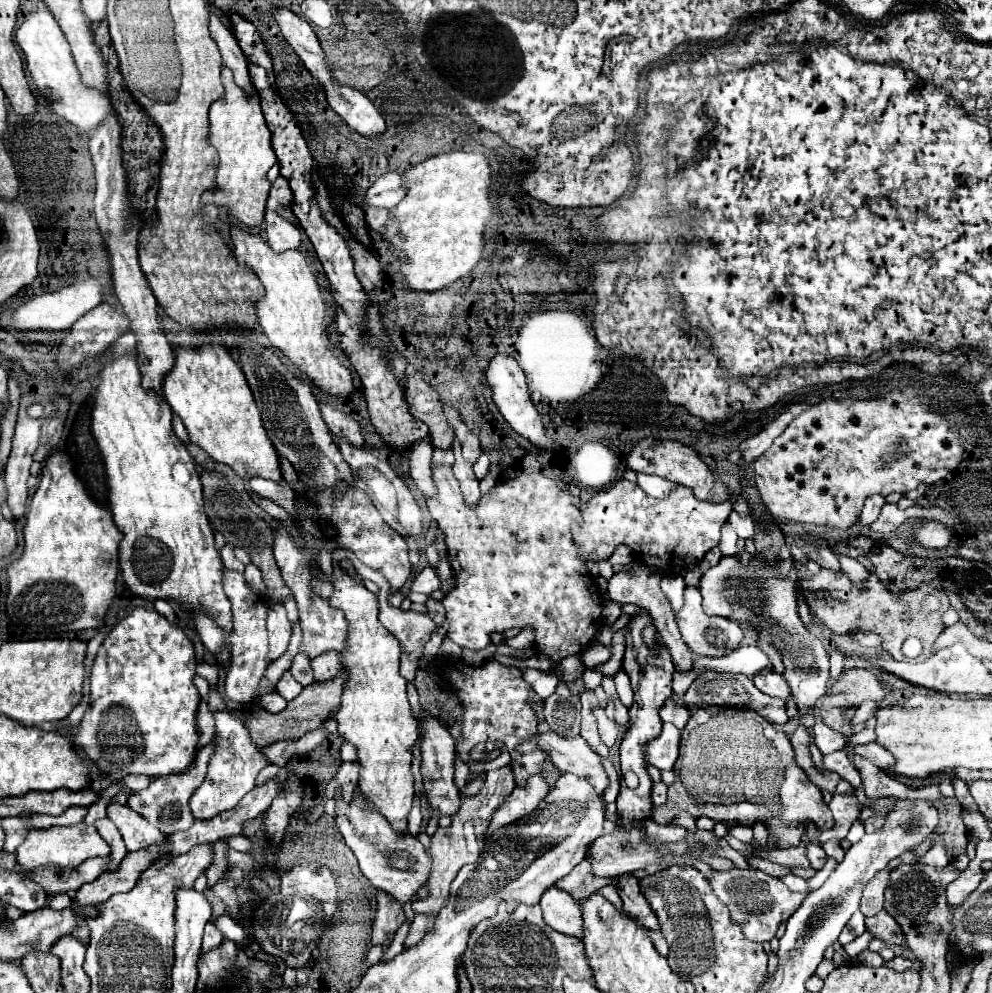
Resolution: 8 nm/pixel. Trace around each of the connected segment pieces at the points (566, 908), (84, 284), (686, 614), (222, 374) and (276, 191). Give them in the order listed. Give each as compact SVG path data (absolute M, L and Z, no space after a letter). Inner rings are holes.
M550 887L540 899L540 907L544 913L546 925L556 929L558 933L572 935L572 937L582 937L582 913L578 903L564 891Z
M84 279L72 287L64 287L60 291L54 293L44 293L40 297L34 297L26 303L22 303L12 317L14 327L18 329L30 329L30 331L38 331L38 329L48 329L48 331L64 331L70 329L70 325L74 325L74 321L78 317L82 317L84 313L88 313L90 309L94 309L96 305L102 303L102 289L100 283L96 279Z
M688 587L684 591L684 607L682 611L676 615L676 621L678 621L678 629L686 641L686 645L690 645L690 649L696 653L696 655L702 655L702 657L724 657L724 655L730 655L732 651L736 651L738 647L742 647L744 643L744 631L742 627L736 623L736 621L728 621L724 617L710 617L704 613L702 609L702 597L700 597L700 591L694 589L694 587Z
M202 347L194 351L176 351L176 365L174 369L166 375L162 383L162 395L172 407L172 413L180 415L180 419L186 425L186 431L190 435L190 441L198 447L202 447L214 461L224 463L234 469L234 473L240 479L252 479L252 477L264 477L270 481L280 483L282 473L280 473L280 457L272 445L272 441L266 435L266 429L262 425L260 413L256 409L252 391L246 383L246 377L238 363L230 357L230 353L224 347Z
M278 177L274 183L272 183L272 189L270 189L270 197L284 209L290 209L292 203L294 203L294 197L292 197L292 191L288 187L288 181L284 177Z

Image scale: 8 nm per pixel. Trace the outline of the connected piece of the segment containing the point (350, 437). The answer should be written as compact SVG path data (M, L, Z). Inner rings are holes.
M322 405L322 417L332 435L344 437L354 447L364 447L360 425L352 419L350 413L336 409L334 405Z

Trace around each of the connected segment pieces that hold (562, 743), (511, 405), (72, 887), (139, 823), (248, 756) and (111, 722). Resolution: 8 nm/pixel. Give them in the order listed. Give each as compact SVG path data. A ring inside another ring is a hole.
M550 731L538 735L538 745L542 745L542 749L548 751L552 763L560 771L568 771L590 781L590 785L594 785L594 789L600 795L604 795L606 787L610 785L608 773L604 771L600 757L586 745L582 737L564 739Z
M494 353L490 357L488 367L486 367L486 381L488 381L490 389L492 389L492 399L494 399L496 407L500 409L502 417L510 423L510 427L518 435L530 439L538 447L546 447L546 449L552 447L552 439L546 437L546 431L544 431L544 425L542 425L542 417L540 417L540 413L536 413L536 407L530 401L526 377L524 377L520 365L516 363L516 359L506 355L506 353Z
M110 857L106 859L90 859L84 861L78 867L40 867L34 871L28 871L28 879L36 881L38 885L42 885L42 889L46 891L46 895L58 895L58 893L66 893L66 891L78 891L84 883L94 881L100 873L106 871Z
M110 805L108 817L116 823L128 851L140 851L166 841L166 835L162 835L158 829L154 829L154 825L150 825L144 817L138 817L138 813L128 807Z
M228 711L214 713L214 717L216 717L218 741L214 745L214 755L210 757L204 783L190 797L190 809L194 819L210 819L226 809L232 809L246 793L254 789L254 779L258 771L264 765L268 765L266 757L262 755L262 749L250 745L250 735L246 733L246 727L242 725L240 717L234 717Z
M140 607L134 609L128 617L120 619L112 631L106 635L106 639L100 645L100 651L96 655L96 661L92 665L92 683L90 683L90 705L82 717L82 725L80 731L76 735L78 745L82 747L84 755L88 759L94 761L94 765L104 773L104 775L112 775L114 779L122 779L126 775L126 771L132 771L134 775L168 775L172 771L184 771L186 767L190 767L190 763L194 761L196 755L196 743L198 743L198 733L196 733L196 711L200 705L200 695L196 685L192 683L196 675L196 655L194 655L194 645L190 643L190 639L186 637L186 633L174 625L170 625L166 621L166 617L162 617L160 613L156 613L150 607Z

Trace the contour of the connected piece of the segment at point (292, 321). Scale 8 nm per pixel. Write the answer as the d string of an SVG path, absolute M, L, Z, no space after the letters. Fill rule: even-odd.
M232 227L232 241L238 263L252 269L266 289L266 297L258 303L258 323L272 347L286 355L304 375L308 375L308 379L322 393L346 399L354 391L352 375L330 349L326 333L330 315L326 313L326 303L304 255L300 251L274 253L260 235L252 235L238 227Z

